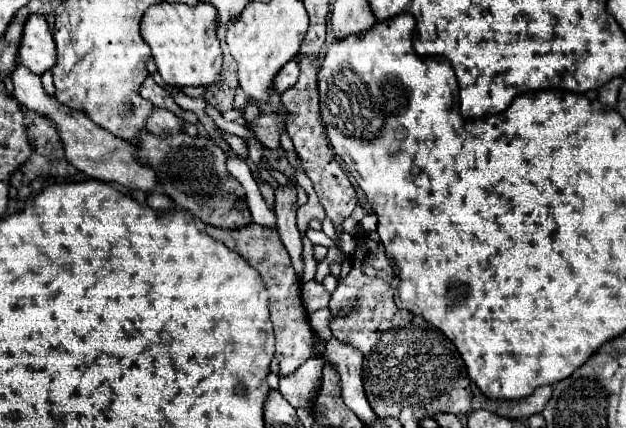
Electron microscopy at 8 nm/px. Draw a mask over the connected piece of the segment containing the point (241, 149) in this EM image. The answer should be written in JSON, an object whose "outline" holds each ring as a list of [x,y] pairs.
{"outline":[[[225,133],[225,137],[223,137],[225,141],[227,141],[227,145],[229,147],[233,147],[233,151],[239,155],[239,157],[249,157],[249,149],[247,149],[247,143],[241,139],[241,137],[235,137],[235,135],[229,135],[229,133]]]}

